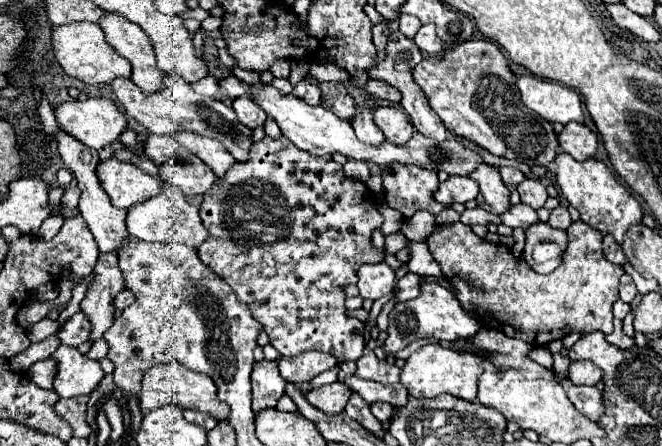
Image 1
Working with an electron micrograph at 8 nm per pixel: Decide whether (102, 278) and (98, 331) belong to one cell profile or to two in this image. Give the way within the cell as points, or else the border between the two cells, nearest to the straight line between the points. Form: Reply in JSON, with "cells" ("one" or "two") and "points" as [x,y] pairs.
{"cells":"one","points":[[92,309]]}

